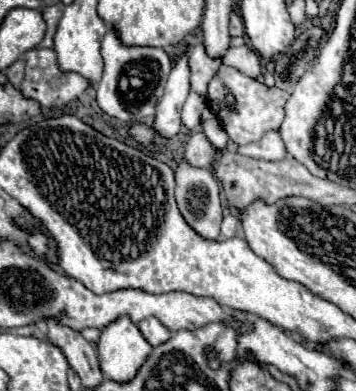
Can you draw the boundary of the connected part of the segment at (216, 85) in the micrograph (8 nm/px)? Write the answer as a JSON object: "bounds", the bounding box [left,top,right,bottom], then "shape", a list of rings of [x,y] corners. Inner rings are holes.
{"bounds":[207,65,289,145],"shape":[[[221,65],[217,75],[209,81],[209,93],[207,93],[207,103],[213,111],[217,111],[217,119],[223,123],[229,139],[235,145],[245,145],[251,141],[259,141],[259,137],[263,137],[267,131],[279,129],[281,119],[285,115],[285,103],[289,99],[289,93],[279,89],[279,87],[267,87],[265,83],[247,77],[243,73],[239,73],[233,67]],[[233,95],[233,105],[229,109],[221,109],[221,103],[225,101],[225,97]]]}

